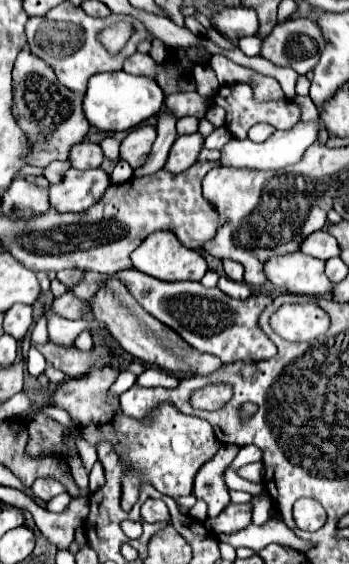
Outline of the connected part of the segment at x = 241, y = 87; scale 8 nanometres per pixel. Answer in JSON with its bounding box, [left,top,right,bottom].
[215,84,301,138]

